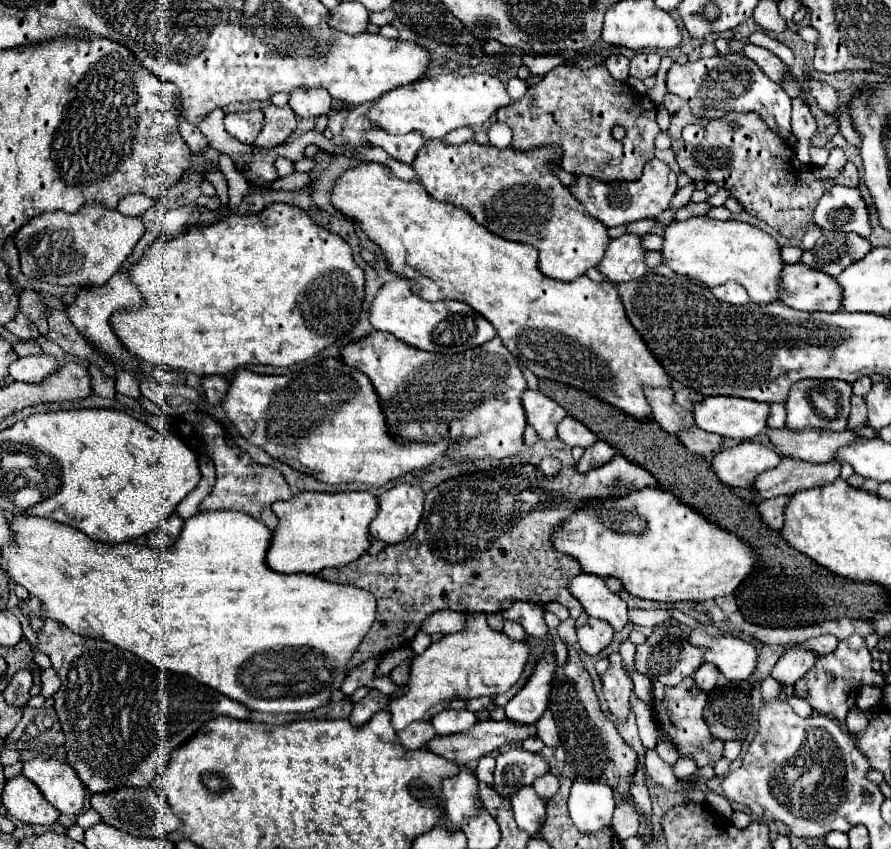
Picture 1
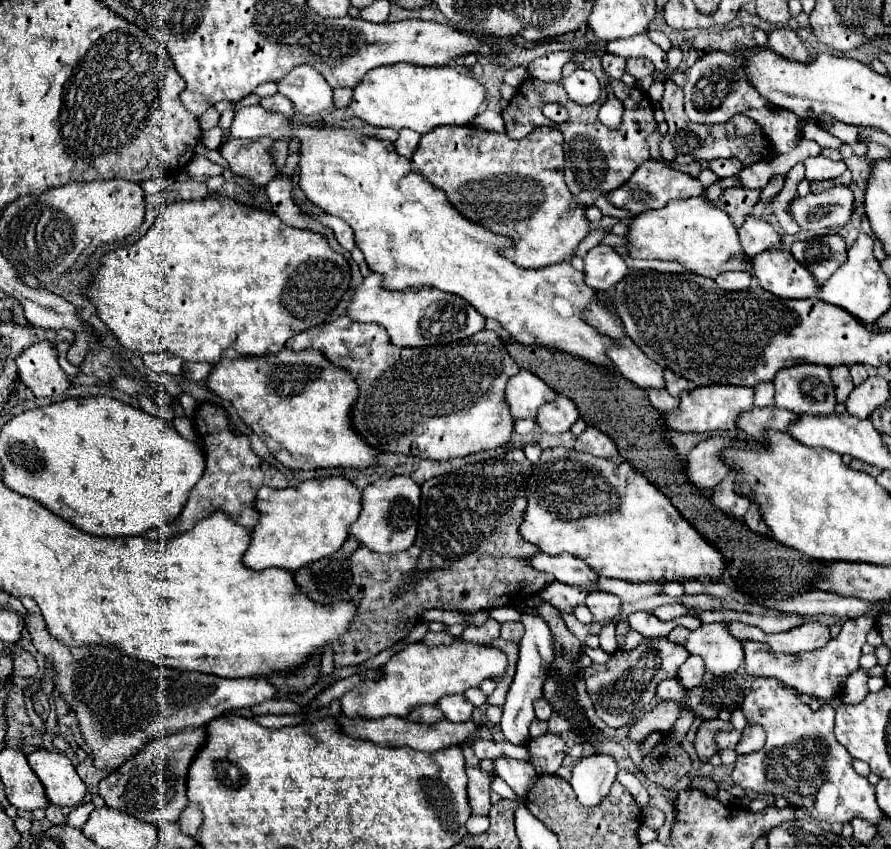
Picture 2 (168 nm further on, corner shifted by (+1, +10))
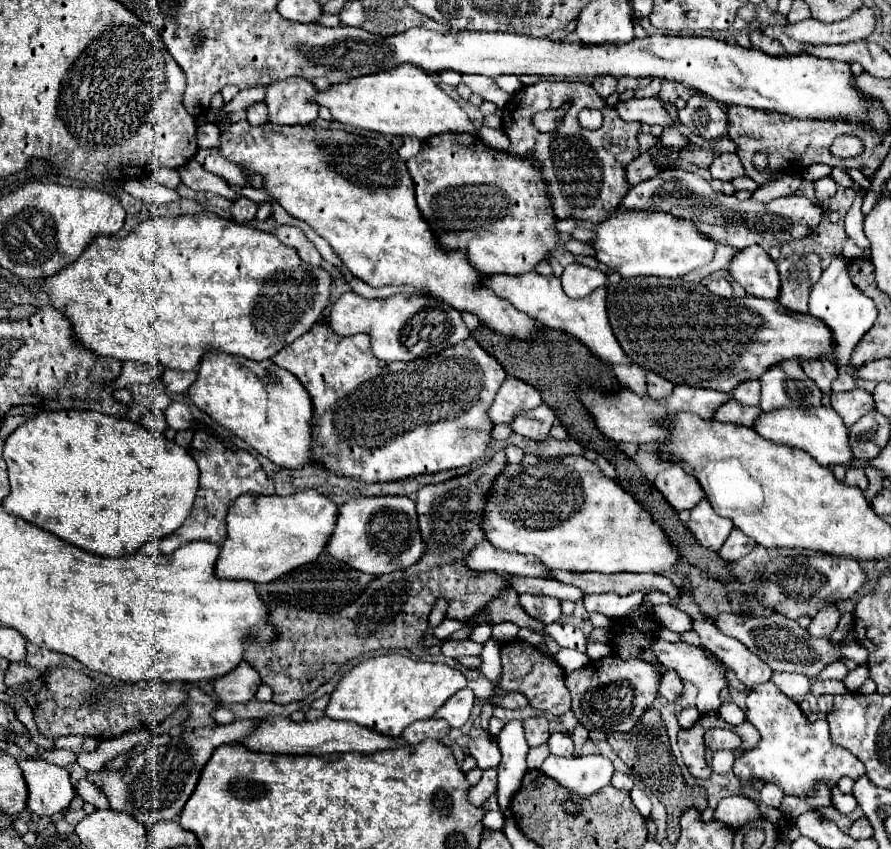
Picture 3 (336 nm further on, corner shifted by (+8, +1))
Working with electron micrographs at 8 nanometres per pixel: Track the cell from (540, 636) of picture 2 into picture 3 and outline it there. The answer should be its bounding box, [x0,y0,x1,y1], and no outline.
[496,721,530,813]

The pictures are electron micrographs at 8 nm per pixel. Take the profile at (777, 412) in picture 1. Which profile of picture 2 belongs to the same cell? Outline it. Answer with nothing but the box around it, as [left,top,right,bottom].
[753,382,773,408]

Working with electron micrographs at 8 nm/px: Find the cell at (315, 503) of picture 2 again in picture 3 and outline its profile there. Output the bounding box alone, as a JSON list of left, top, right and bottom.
[216,489,338,583]

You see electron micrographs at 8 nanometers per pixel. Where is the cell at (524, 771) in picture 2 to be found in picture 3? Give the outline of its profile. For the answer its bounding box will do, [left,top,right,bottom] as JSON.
[468,739,500,769]

